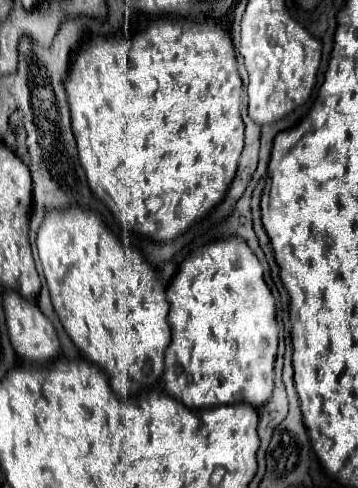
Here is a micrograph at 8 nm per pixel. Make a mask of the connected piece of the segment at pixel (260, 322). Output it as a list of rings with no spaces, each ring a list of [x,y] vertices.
[[[228,237],[216,243],[210,243],[198,251],[194,251],[180,267],[176,277],[166,289],[166,299],[170,303],[170,313],[168,313],[168,323],[172,327],[172,341],[166,349],[166,369],[164,369],[164,389],[170,393],[170,397],[178,397],[188,409],[212,409],[218,405],[228,405],[234,401],[246,401],[252,407],[260,407],[270,399],[270,393],[274,391],[274,361],[276,361],[276,351],[278,351],[278,323],[276,323],[276,307],[274,307],[274,297],[264,283],[264,273],[258,257],[252,253],[252,249],[246,245],[244,239],[240,237]]]

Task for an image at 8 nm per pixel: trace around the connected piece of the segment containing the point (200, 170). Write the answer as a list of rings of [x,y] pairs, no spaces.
[[[153,19],[147,27],[130,37],[96,37],[88,41],[78,53],[76,59],[70,67],[70,73],[64,81],[66,93],[68,93],[68,103],[72,111],[72,131],[76,137],[78,145],[78,155],[80,155],[80,165],[84,167],[88,185],[92,193],[108,205],[110,213],[126,229],[136,231],[144,237],[150,237],[156,243],[166,243],[176,239],[178,235],[186,233],[192,225],[196,225],[206,213],[216,209],[228,189],[230,183],[236,175],[240,153],[244,149],[244,123],[240,117],[240,99],[242,99],[242,79],[238,75],[238,65],[236,65],[236,55],[234,55],[234,45],[232,39],[226,35],[222,27],[218,27],[216,22],[211,21],[190,21],[190,19]]]

